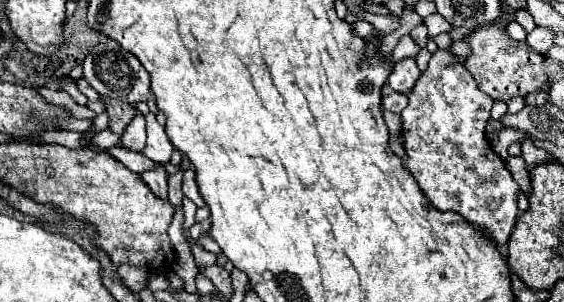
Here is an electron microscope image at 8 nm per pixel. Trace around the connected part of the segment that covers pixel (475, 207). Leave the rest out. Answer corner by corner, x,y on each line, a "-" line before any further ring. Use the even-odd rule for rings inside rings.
438,49
432,55
428,69
420,75
420,81
414,85
408,99
410,99
408,107
400,113
402,137
406,149
406,161
404,161
406,169
412,173
426,199
438,211
456,211
470,225
482,229
486,237
500,249
502,245
508,243
508,237
512,235
516,227
516,219
520,215
516,203
516,195
520,187
512,179
504,161
492,151
492,145
488,143
484,133
494,101
478,89
474,75
464,67
464,63
460,63
456,55
444,49

